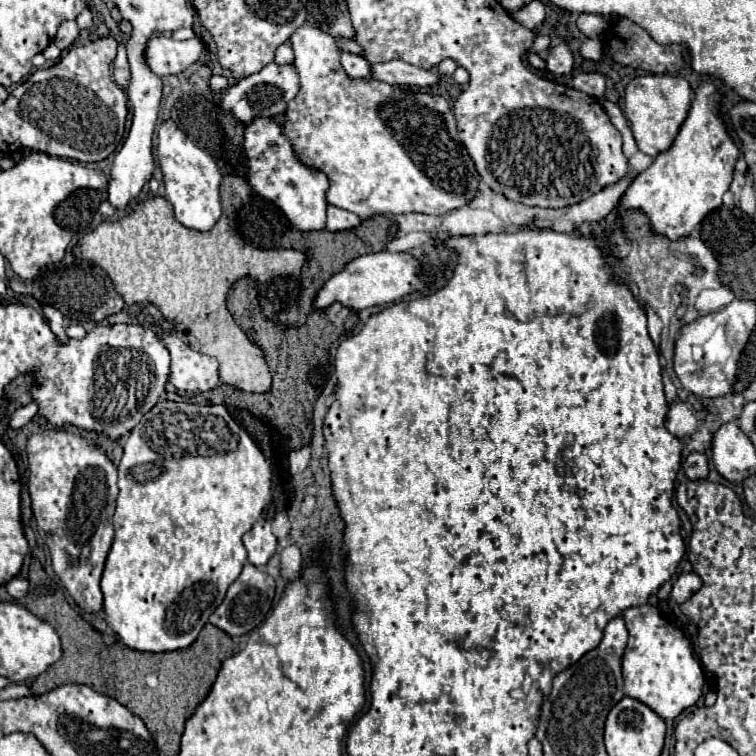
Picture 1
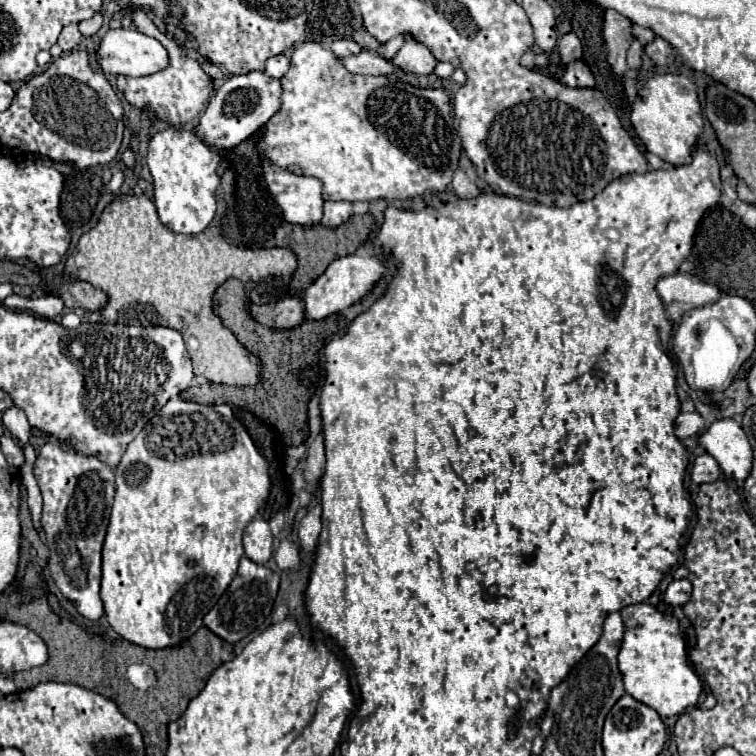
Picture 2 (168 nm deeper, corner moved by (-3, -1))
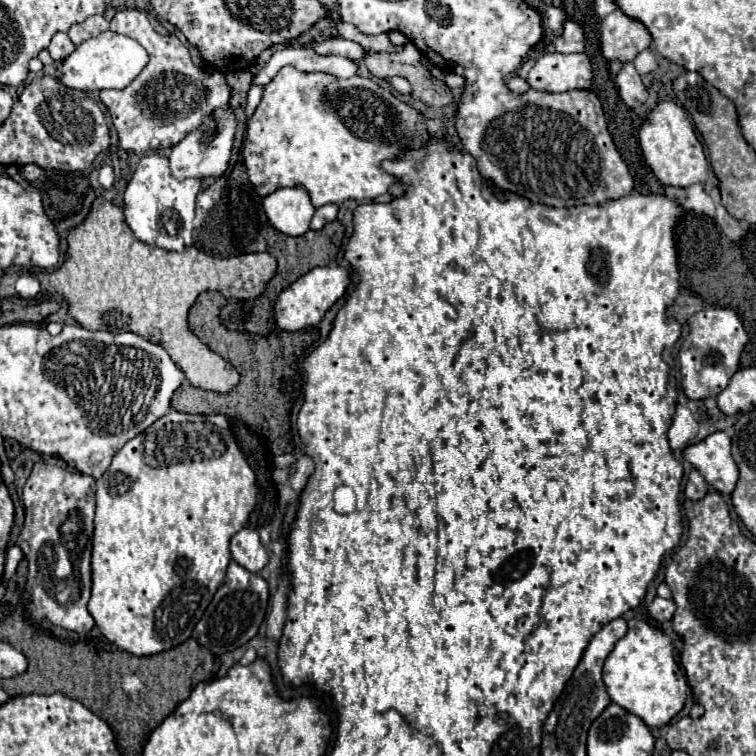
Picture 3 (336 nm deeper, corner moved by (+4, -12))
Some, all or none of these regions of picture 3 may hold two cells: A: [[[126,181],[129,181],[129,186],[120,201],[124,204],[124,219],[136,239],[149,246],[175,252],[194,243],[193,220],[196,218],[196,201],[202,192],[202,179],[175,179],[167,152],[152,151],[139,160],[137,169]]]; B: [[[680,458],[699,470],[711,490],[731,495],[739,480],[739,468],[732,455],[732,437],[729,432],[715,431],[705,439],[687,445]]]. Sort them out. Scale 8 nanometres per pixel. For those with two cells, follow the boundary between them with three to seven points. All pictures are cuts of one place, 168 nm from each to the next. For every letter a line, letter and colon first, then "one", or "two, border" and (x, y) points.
A: one
B: one

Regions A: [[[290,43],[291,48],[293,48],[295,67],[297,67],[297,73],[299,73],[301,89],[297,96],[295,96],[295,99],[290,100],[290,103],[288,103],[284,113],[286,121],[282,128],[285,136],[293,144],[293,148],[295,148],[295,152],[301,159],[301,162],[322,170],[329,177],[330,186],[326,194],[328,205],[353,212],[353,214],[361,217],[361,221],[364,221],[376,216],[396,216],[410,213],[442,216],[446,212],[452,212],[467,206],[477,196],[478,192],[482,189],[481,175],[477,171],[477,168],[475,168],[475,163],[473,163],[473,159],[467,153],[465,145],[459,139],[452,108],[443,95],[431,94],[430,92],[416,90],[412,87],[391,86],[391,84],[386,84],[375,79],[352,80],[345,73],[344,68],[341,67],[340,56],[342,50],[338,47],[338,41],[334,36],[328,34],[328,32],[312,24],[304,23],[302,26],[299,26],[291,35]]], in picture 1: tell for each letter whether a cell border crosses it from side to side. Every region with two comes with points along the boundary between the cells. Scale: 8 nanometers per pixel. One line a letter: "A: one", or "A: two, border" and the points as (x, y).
A: one

